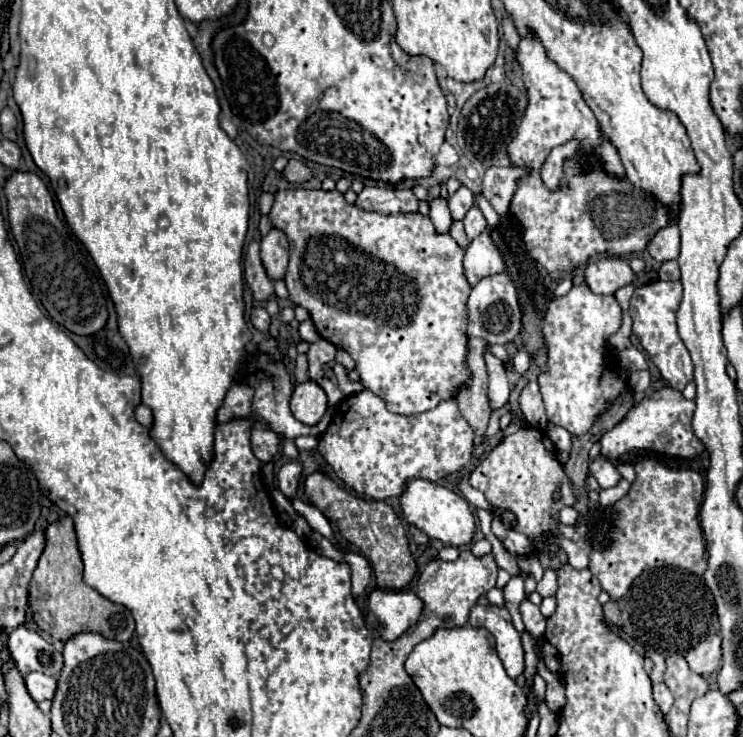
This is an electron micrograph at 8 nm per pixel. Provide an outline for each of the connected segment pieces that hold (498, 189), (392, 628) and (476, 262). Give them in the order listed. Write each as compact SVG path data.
M490 167L484 175L482 195L490 201L490 205L496 209L498 215L510 213L510 203L516 193L518 181L528 175L528 167Z
M372 591L370 611L380 619L380 637L384 641L396 641L404 631L408 631L422 613L422 601L406 591Z
M484 231L480 237L476 237L464 255L464 275L468 283L474 287L480 279L488 275L504 273L504 259L496 245L490 239L490 233Z

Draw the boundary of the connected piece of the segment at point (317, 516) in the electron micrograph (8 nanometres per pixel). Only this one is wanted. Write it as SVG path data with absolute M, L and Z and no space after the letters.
M292 499L292 505L294 505L296 513L298 513L298 515L302 515L302 517L310 523L310 527L312 527L314 531L318 531L318 533L322 533L324 537L328 537L330 541L334 541L332 527L330 527L328 519L326 519L326 517L324 517L316 507L314 507L314 505L304 503L304 501L300 501L300 499Z

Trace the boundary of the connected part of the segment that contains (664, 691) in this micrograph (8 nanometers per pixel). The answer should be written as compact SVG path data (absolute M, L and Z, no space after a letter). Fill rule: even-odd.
M656 683L656 685L654 685L654 701L656 701L656 705L660 707L660 711L662 711L664 715L670 711L670 707L672 707L672 703L674 703L674 697L672 697L670 689L668 689L664 683Z

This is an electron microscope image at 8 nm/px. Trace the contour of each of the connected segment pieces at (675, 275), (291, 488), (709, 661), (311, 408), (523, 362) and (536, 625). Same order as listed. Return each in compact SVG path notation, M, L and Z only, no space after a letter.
M676 261L662 263L658 275L660 275L662 281L680 281L680 269L678 269L678 263L676 263Z
M298 461L286 463L282 465L282 469L278 471L278 483L280 483L280 491L292 499L302 476L302 465Z
M708 635L704 641L700 641L692 651L686 655L686 663L692 671L698 675L712 675L720 669L722 663L722 651L720 651L720 635Z
M304 381L294 387L290 399L290 411L300 423L316 425L324 417L326 407L328 407L328 399L320 385L312 381Z
M520 347L518 353L514 355L512 363L514 363L514 369L516 369L520 375L526 375L528 369L530 369L530 357L528 357L528 353L526 353L522 347Z
M524 599L520 603L520 615L522 615L522 621L524 621L524 627L526 631L532 635L532 637L542 637L544 635L544 625L546 625L546 619L542 617L540 609L536 605L532 605L528 599Z

